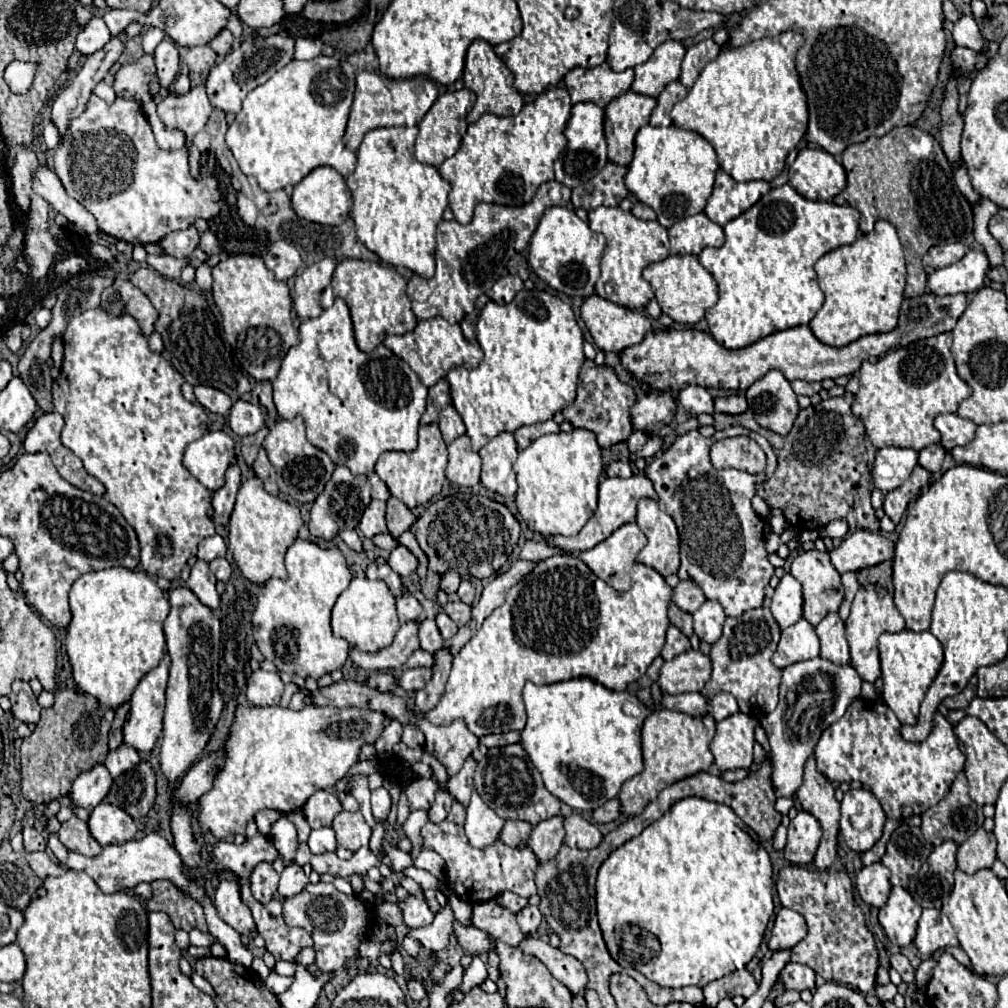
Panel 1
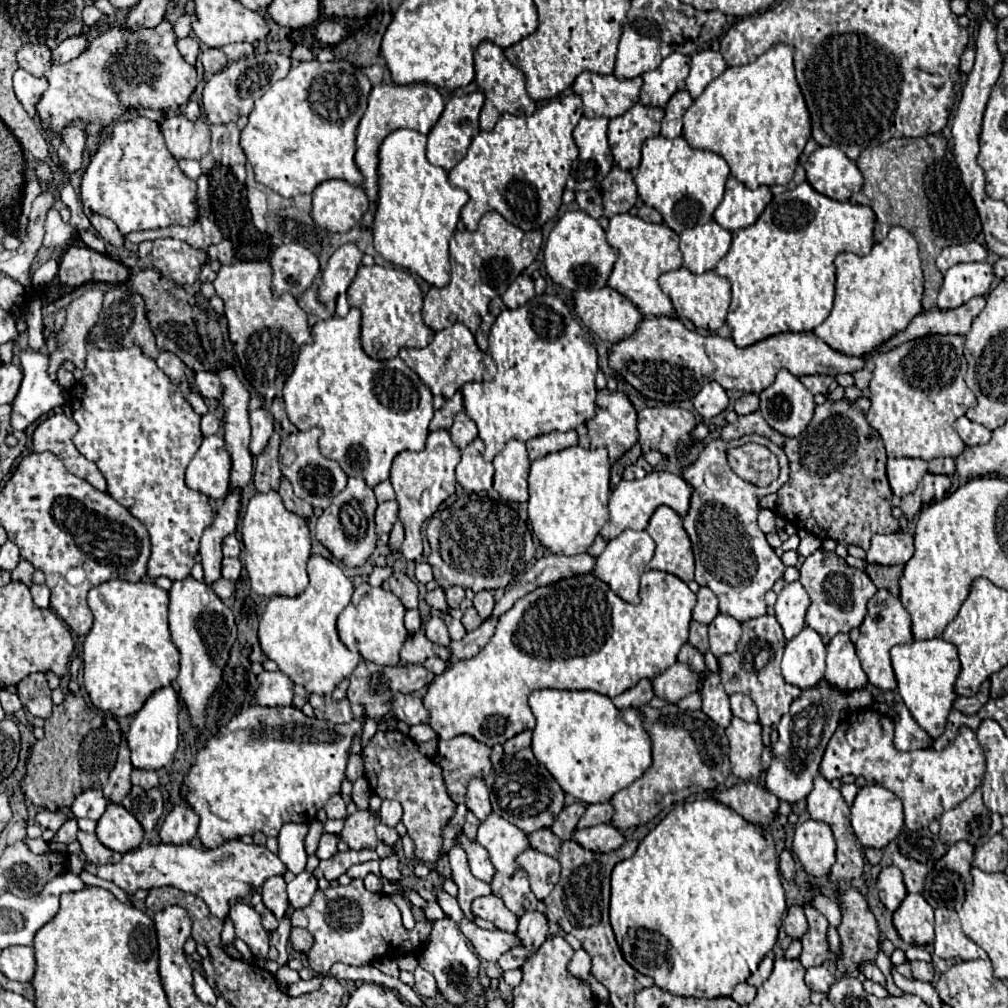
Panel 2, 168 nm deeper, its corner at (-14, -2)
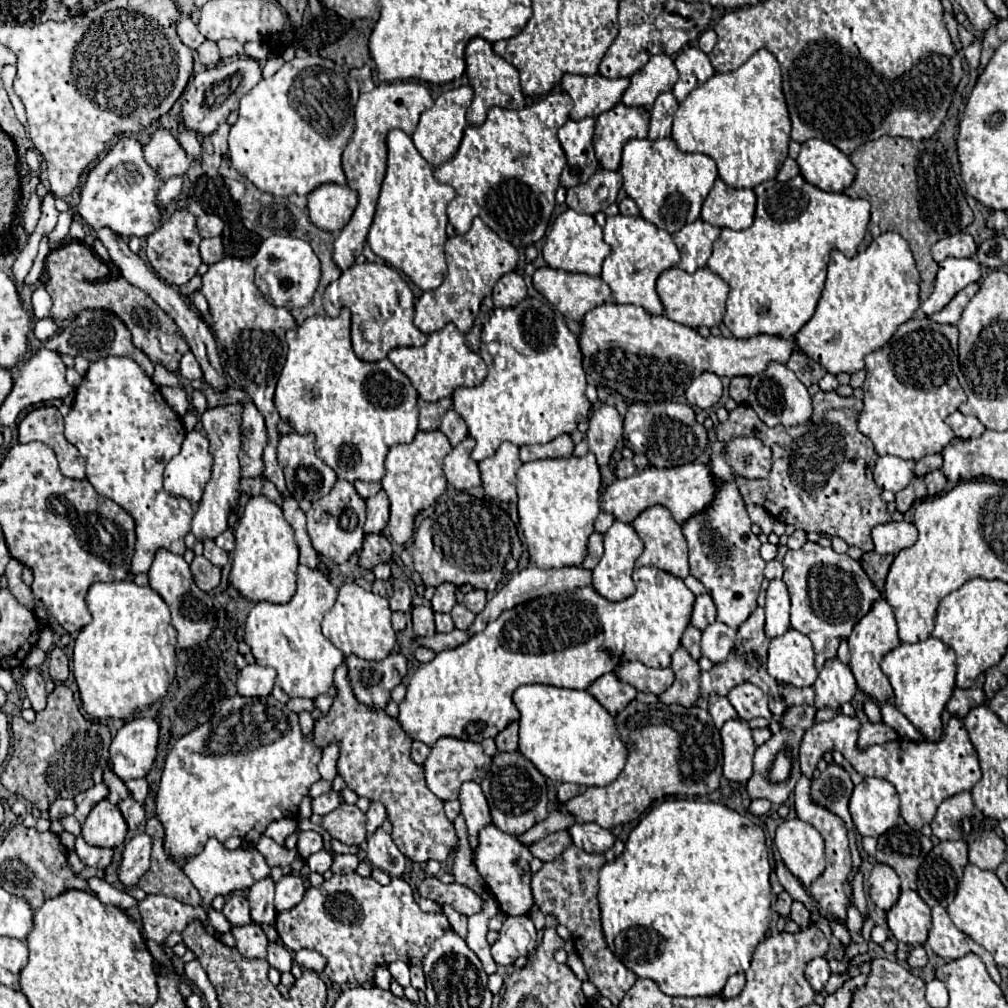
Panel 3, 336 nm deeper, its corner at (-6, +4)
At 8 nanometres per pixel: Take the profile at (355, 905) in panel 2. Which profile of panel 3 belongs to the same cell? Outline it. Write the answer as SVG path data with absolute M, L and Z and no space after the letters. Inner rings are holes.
M349 873L349 875L333 875L333 877L331 877L329 881L325 881L323 885L307 889L303 901L301 901L297 907L289 909L287 913L279 913L279 915L277 915L275 927L277 927L279 939L283 941L283 945L285 945L287 949L315 949L315 951L319 951L321 955L325 955L325 957L327 957L325 973L329 975L331 981L335 981L335 983L363 983L363 981L371 981L371 979L373 979L373 971L375 971L379 965L389 965L391 961L397 961L397 959L401 959L401 961L405 961L405 963L421 963L421 959L423 959L423 955L429 951L431 943L433 943L439 935L443 935L443 931L449 929L451 925L449 925L449 921L447 921L447 917L445 917L443 913L425 913L425 911L421 911L419 905L415 903L415 899L413 899L411 887L409 887L401 877L391 879L391 883L389 883L387 887L383 887L383 885L379 885L379 883L377 883L375 879L371 879L371 877L359 877L357 873Z

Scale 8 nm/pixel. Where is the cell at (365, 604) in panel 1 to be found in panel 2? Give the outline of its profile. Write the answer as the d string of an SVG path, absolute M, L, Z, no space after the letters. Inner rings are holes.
M361 583L355 587L351 603L337 617L337 633L347 649L357 651L365 661L375 665L397 665L399 651L407 639L407 629L403 627L405 607L381 587L371 587L369 583Z

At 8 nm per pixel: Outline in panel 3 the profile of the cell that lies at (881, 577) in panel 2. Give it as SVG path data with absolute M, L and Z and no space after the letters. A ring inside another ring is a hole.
M869 551L869 553L863 553L861 557L861 565L865 569L865 573L869 575L869 579L873 581L873 585L883 593L885 589L885 577L889 573L889 567L893 563L895 555L877 555L875 551Z

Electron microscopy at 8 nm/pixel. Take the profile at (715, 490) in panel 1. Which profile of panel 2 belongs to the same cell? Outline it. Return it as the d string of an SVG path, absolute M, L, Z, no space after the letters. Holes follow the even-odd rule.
M745 435L735 441L713 439L699 459L683 471L683 477L693 485L691 507L683 517L683 525L695 551L695 581L703 587L709 587L719 599L719 611L735 617L739 623L765 615L765 591L769 591L773 583L781 579L785 565L767 543L765 533L757 527L757 513L759 499L775 493L789 477L789 463L783 449L761 435ZM751 441L765 445L779 461L779 477L767 487L755 487L753 483L739 479L727 463L727 449Z

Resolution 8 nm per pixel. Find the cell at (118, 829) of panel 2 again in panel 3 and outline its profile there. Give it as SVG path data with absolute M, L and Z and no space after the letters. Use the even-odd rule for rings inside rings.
M109 799L99 801L83 823L83 839L95 847L117 847L127 837L127 823L117 805Z

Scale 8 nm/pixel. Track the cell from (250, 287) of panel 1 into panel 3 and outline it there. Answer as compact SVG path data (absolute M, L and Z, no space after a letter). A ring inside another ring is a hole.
M225 257L219 263L209 265L209 271L203 275L203 287L201 293L205 295L209 303L209 311L213 315L213 333L217 335L219 343L227 351L227 361L225 369L231 375L231 379L251 397L251 401L257 405L259 413L265 417L267 425L267 437L269 443L263 451L263 463L265 463L265 475L275 483L275 487L287 495L283 471L277 463L277 441L279 441L279 413L273 405L273 391L279 379L279 373L285 365L287 357L287 341L285 341L285 331L295 329L297 323L289 309L271 305L267 301L255 281L255 267L245 261L245 259L235 259L235 257Z

